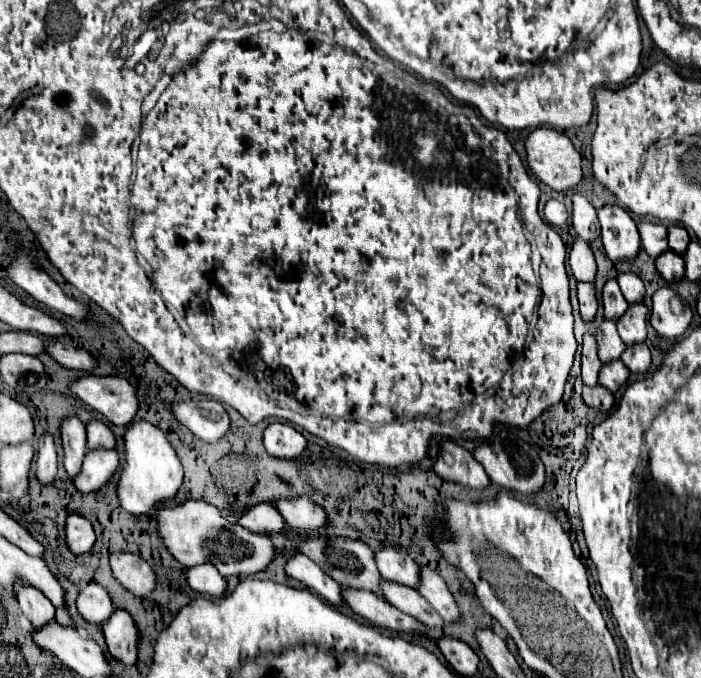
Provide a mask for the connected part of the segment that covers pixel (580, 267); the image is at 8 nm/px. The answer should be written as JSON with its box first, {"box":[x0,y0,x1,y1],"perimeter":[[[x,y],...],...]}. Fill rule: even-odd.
{"box":[569,237,597,281],"perimeter":[[[577,237],[571,245],[571,251],[569,251],[569,265],[571,265],[571,271],[575,275],[577,281],[595,281],[595,273],[597,273],[597,267],[595,267],[595,259],[593,259],[593,251],[589,247],[587,241],[583,241],[581,237]]]}

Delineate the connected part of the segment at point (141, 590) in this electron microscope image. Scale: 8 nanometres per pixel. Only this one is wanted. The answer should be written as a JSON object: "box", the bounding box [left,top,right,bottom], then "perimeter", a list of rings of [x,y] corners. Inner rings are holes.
{"box":[109,553,157,597],"perimeter":[[[113,553],[109,557],[109,565],[119,585],[135,597],[147,597],[157,585],[157,575],[149,563],[135,553]]]}

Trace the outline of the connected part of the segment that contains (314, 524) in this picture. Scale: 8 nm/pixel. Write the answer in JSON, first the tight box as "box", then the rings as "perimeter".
{"box":[269,497,327,529],"perimeter":[[[279,497],[269,501],[283,517],[287,527],[297,529],[319,529],[327,525],[325,511],[307,497]]]}

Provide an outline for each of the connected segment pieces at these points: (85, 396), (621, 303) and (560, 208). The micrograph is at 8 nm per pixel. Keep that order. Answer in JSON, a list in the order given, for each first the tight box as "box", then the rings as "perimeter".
[{"box":[69,375,137,425],"perimeter":[[[85,375],[69,385],[71,395],[103,413],[113,425],[129,425],[137,413],[135,391],[125,377]]]},{"box":[603,279,629,321],"perimeter":[[[609,279],[603,287],[603,307],[605,307],[605,317],[617,321],[629,307],[629,303],[625,301],[617,279]]]},{"box":[543,199,567,227],"perimeter":[[[555,199],[547,201],[547,205],[543,209],[543,215],[545,215],[547,223],[555,225],[555,227],[561,227],[567,221],[567,209],[565,209],[565,205],[559,203],[559,201],[555,201]]]}]

